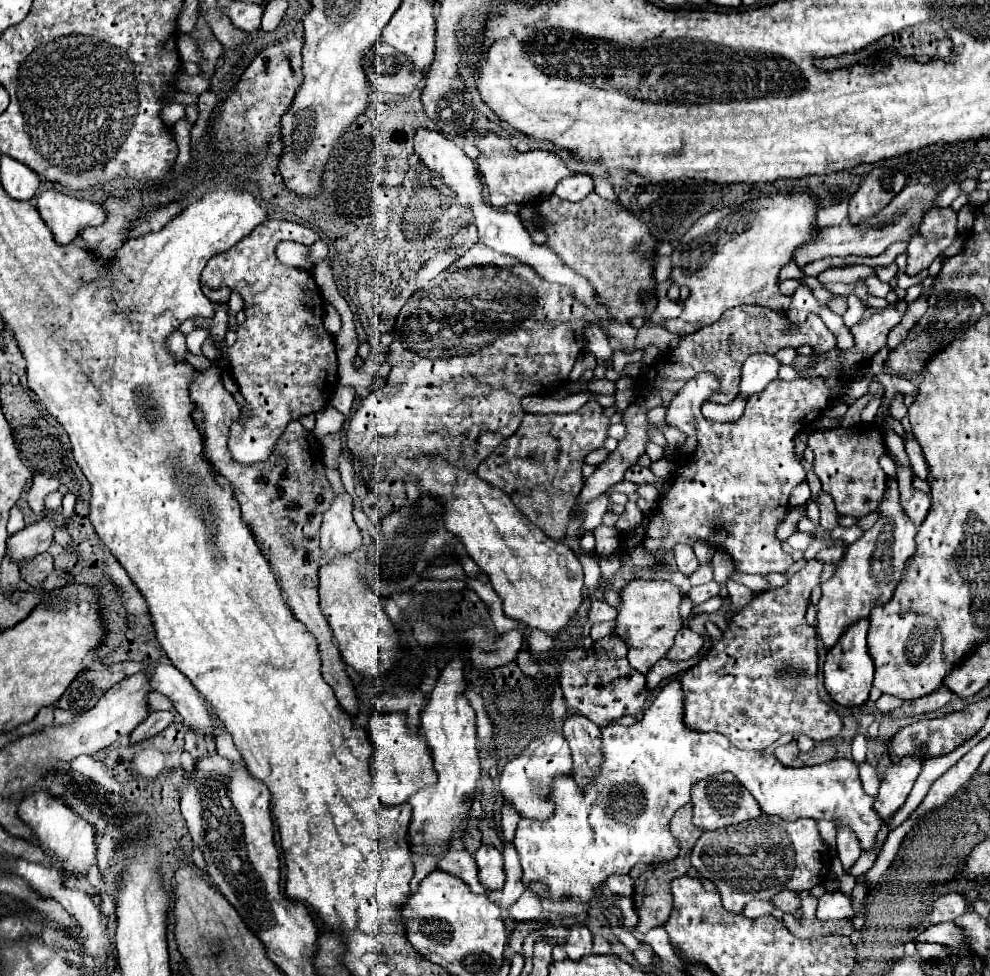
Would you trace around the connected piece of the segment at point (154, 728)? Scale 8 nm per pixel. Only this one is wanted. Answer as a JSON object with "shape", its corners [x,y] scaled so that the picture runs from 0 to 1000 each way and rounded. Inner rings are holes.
{"shape":[[[154,730],[143,742],[137,744],[137,748],[131,752],[131,762],[143,760],[147,756],[154,756],[162,752],[168,744],[176,740],[176,730]]]}

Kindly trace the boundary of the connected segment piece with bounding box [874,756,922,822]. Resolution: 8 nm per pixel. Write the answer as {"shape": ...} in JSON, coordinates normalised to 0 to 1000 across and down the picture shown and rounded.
{"shape":[[[919,775],[905,779],[893,793],[893,799],[889,803],[889,811],[885,816],[883,828],[895,842],[915,820],[919,814],[927,793],[931,789],[931,775]]]}

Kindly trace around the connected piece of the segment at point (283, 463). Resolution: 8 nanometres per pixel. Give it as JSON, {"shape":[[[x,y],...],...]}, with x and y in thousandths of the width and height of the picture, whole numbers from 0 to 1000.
{"shape":[[[214,371],[212,377],[200,381],[198,389],[192,393],[192,406],[198,416],[206,422],[206,463],[208,469],[228,488],[236,498],[236,510],[242,514],[244,533],[248,533],[251,543],[263,555],[265,564],[271,568],[271,576],[281,590],[285,607],[295,629],[317,650],[321,656],[325,672],[325,695],[335,703],[343,723],[352,732],[362,730],[360,705],[354,699],[349,680],[343,672],[343,666],[337,660],[335,645],[325,631],[321,621],[321,582],[323,582],[323,561],[321,561],[321,543],[325,537],[325,527],[335,518],[337,504],[327,486],[325,455],[311,443],[303,432],[293,432],[287,445],[281,449],[277,463],[271,471],[259,475],[240,475],[230,461],[232,430],[242,428],[242,418],[236,406],[226,398],[222,377]]]}

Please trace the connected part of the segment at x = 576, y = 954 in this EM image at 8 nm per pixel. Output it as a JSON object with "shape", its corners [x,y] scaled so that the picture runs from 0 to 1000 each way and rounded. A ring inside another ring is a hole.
{"shape":[[[580,947],[576,959],[570,967],[574,984],[588,984],[592,977],[598,977],[598,957],[590,947]]]}

